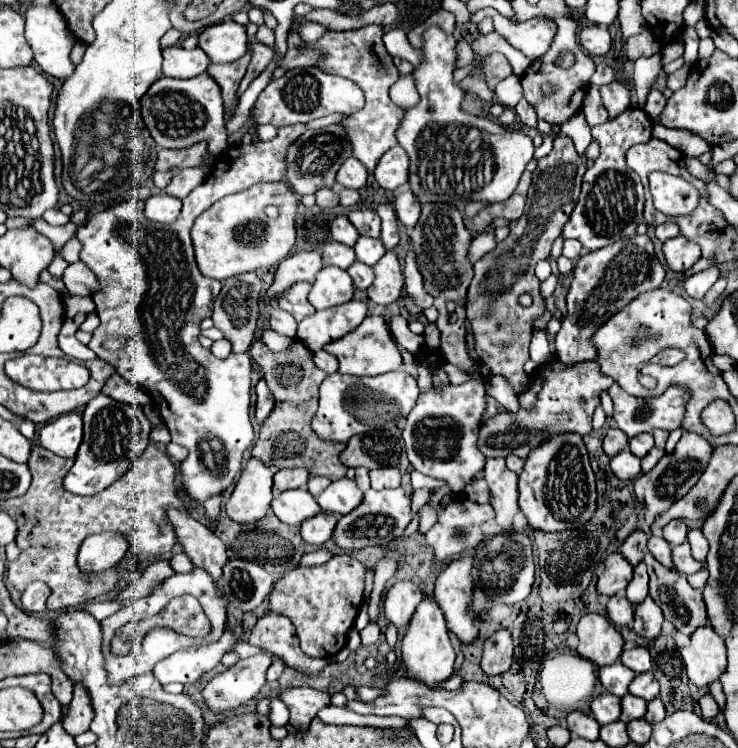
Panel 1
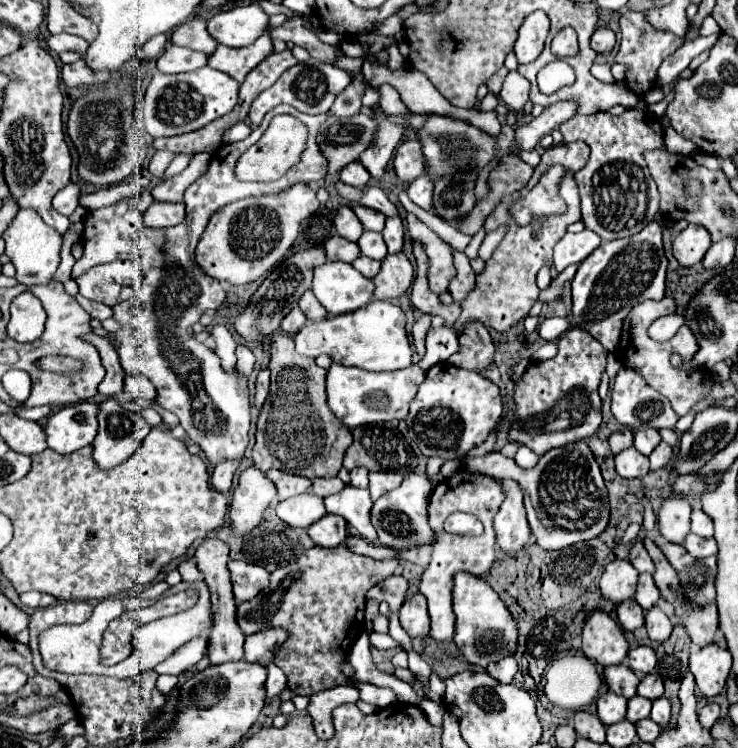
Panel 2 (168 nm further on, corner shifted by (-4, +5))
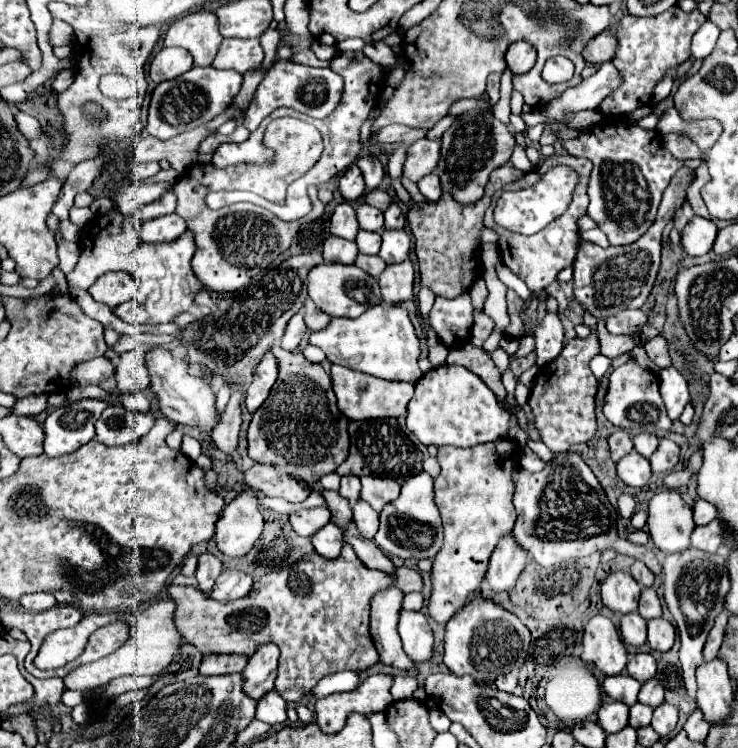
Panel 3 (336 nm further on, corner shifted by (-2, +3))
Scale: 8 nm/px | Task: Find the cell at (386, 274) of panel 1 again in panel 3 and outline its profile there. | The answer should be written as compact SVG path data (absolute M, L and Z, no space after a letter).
M403 260L399 264L389 264L379 276L381 296L387 304L397 304L413 298L413 264Z

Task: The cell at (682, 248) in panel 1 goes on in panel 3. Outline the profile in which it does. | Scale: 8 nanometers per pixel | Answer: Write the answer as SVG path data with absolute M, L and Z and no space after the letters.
M693 216L693 220L681 232L681 246L689 256L703 256L711 250L715 236L717 236L717 226L711 220Z

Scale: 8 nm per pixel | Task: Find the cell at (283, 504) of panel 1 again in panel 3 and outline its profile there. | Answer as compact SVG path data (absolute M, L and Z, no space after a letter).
M325 506L321 508L309 508L289 514L289 524L295 528L299 536L313 536L319 528L323 528L331 520L331 514Z

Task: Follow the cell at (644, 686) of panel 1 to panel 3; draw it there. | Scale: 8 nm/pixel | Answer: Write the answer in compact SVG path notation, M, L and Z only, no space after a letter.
M651 678L651 680L647 680L647 682L641 686L639 702L641 702L641 704L649 704L651 708L657 708L657 706L663 702L663 686L659 684L657 678Z

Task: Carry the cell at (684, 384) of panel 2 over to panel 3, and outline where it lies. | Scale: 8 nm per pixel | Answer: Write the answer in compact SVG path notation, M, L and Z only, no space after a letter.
M663 336L649 338L645 342L645 350L647 350L647 356L661 369L668 368L672 365L667 338L663 338Z

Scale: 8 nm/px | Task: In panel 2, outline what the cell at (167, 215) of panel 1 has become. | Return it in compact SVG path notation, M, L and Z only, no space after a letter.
M153 202L145 214L145 226L149 226L149 228L169 228L169 226L181 224L183 220L185 220L183 204Z

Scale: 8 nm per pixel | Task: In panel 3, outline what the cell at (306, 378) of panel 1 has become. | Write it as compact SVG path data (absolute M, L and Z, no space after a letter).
M273 346L271 352L275 354L279 362L279 376L271 388L269 398L263 402L263 406L253 414L253 420L249 424L249 456L257 464L271 464L277 470L301 478L305 484L313 486L319 482L321 476L335 472L337 466L347 458L349 454L349 434L347 426L349 420L339 412L335 394L331 390L329 374L321 368L321 364L313 364L305 360L305 356L299 350L283 350L279 346Z

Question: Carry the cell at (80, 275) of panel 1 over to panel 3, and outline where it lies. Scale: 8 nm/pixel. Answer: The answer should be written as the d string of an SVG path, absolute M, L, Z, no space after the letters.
M105 272L95 280L95 284L87 292L93 296L93 300L115 308L117 304L135 298L137 288L139 284L129 272Z

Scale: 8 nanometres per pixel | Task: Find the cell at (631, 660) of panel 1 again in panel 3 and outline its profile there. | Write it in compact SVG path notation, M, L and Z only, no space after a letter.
M637 652L627 664L627 674L633 676L635 680L639 680L641 684L651 680L655 676L655 670L657 670L655 658L647 652Z

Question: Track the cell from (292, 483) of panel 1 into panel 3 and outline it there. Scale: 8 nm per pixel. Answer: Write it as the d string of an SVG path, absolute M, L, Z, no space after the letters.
M255 464L245 472L245 484L265 496L285 498L287 502L303 502L309 496L309 488L299 484L295 478L279 472L273 466L259 466Z

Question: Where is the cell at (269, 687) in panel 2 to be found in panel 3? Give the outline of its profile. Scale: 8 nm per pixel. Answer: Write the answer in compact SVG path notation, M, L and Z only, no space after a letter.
M273 688L269 690L259 702L257 702L257 712L255 712L257 720L263 720L271 726L275 724L285 724L287 722L287 714L285 714L285 700L279 696L279 692Z

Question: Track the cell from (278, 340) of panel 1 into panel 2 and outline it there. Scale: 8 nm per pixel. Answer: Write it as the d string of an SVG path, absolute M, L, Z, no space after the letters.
M373 300L365 308L327 318L321 322L307 322L295 334L295 348L305 356L319 356L327 354L335 364L341 366L357 366L361 370L403 370L411 364L413 348L407 338L407 318L399 304L395 302L381 302Z

